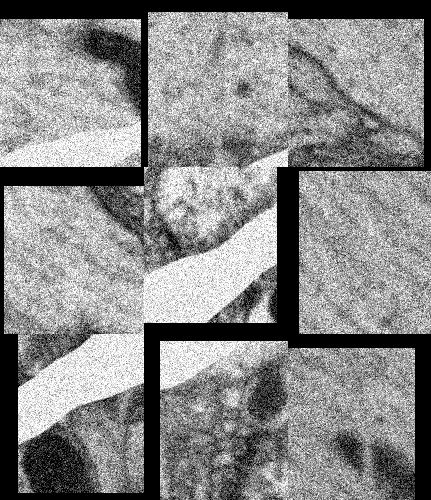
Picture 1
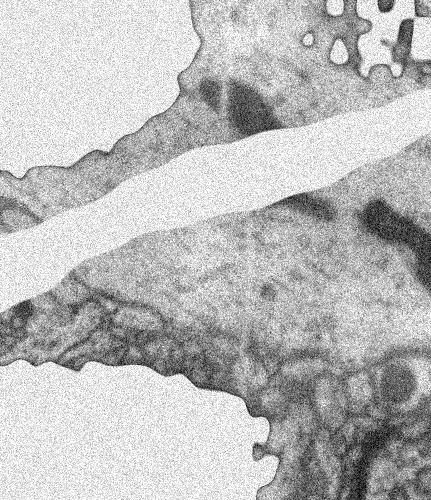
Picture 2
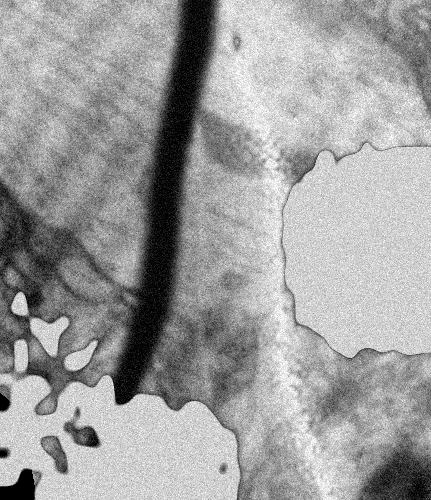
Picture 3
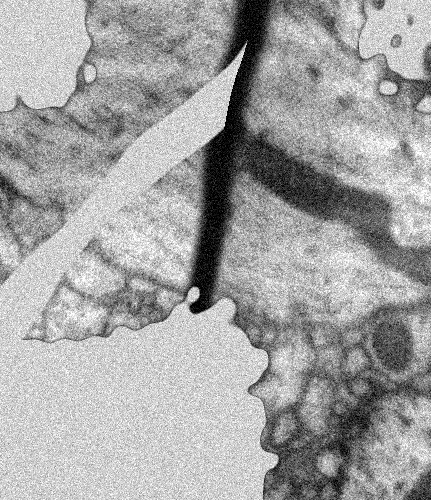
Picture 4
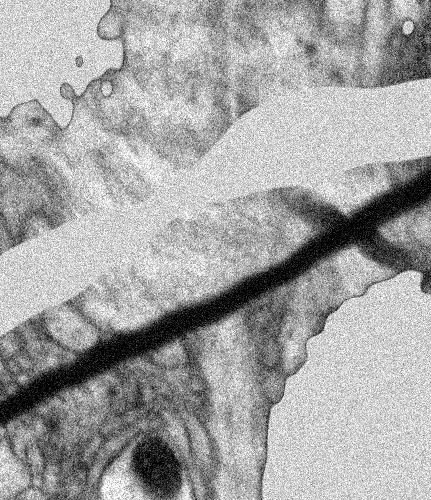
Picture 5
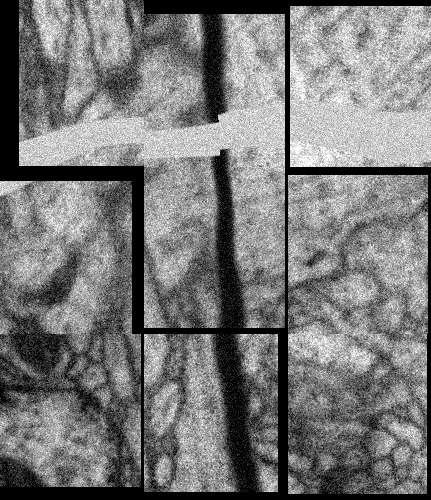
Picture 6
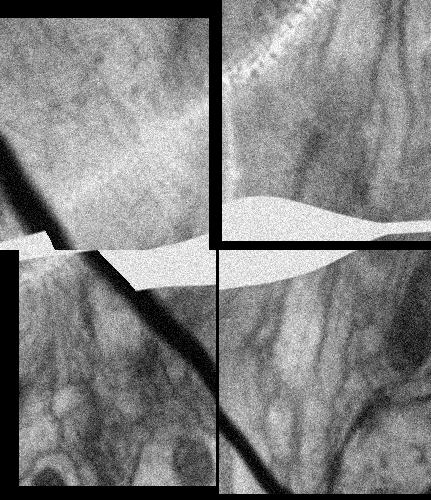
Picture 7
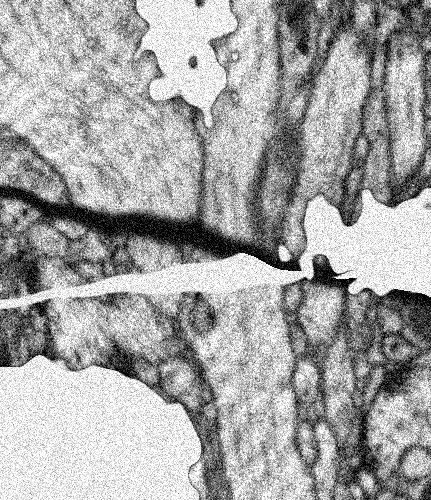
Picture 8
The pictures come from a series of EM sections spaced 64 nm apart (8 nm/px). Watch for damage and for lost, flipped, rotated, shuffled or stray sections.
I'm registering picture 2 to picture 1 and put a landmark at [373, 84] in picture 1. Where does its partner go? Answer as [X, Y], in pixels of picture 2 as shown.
[102, 261]

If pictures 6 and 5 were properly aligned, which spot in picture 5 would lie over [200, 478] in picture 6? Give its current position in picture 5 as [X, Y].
[249, 472]

